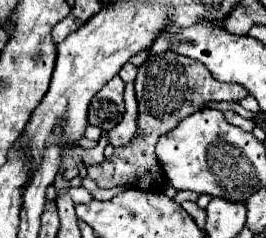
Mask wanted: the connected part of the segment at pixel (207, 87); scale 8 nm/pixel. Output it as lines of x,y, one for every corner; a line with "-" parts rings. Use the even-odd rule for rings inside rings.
172,51
150,55
140,67
136,75
136,101
138,101
138,129
132,141
124,147
114,149
112,161
104,159
100,165
88,169
88,179
92,179
100,189
112,187
134,187
134,189
148,189
148,191
162,191
164,185
164,171
160,159
156,157
156,141
172,131
182,119
188,115
204,109
208,101
230,101
238,103
248,95
244,87
234,83
220,83
212,79
210,71
188,57
176,55
-
148,183
148,187
144,187

